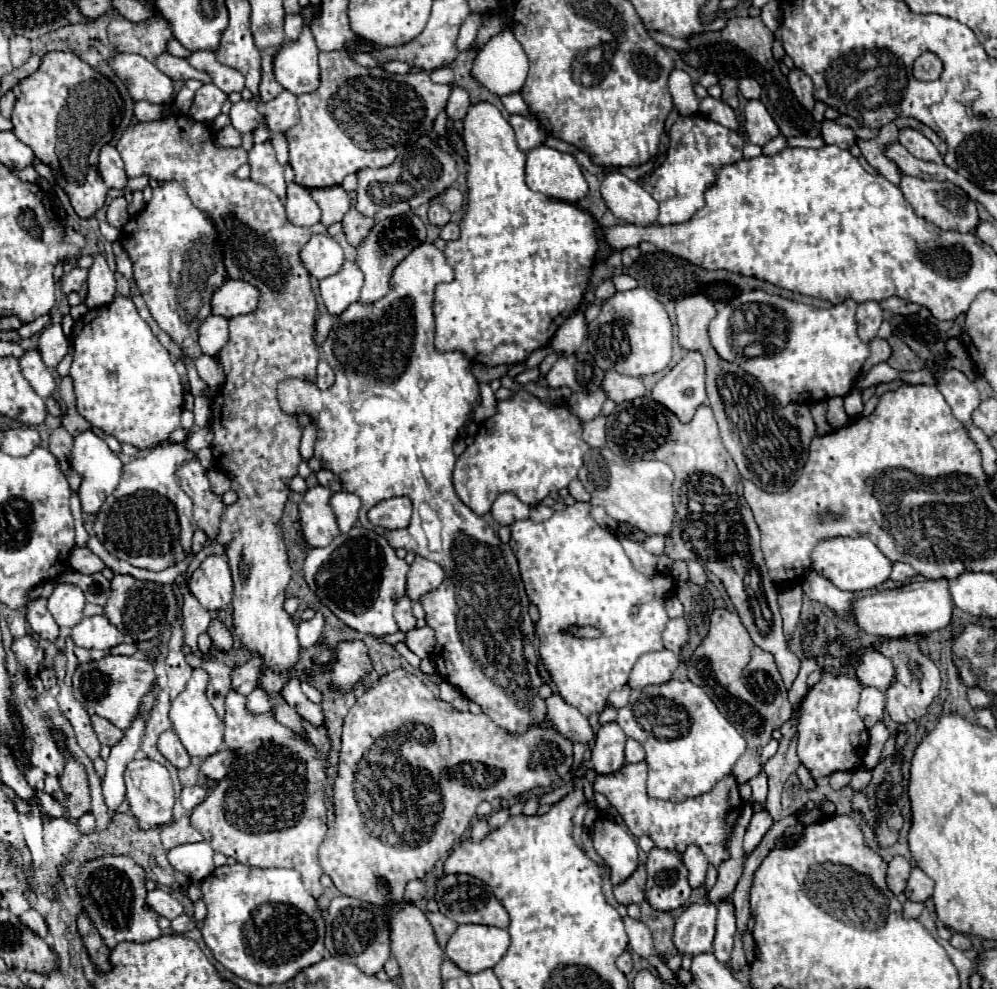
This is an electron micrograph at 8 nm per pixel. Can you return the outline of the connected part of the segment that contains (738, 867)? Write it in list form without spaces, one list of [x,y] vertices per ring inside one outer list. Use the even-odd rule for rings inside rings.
[[[738,818],[736,826],[732,828],[730,838],[726,840],[728,858],[722,860],[722,864],[718,866],[718,882],[708,894],[710,904],[722,902],[722,898],[730,898],[742,876],[742,866],[746,858],[746,854],[742,854],[742,838],[744,838],[746,826],[748,826],[748,818]]]

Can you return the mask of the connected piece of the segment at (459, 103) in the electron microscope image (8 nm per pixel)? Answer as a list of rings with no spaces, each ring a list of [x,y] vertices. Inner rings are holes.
[[[454,88],[450,98],[448,98],[448,104],[446,104],[446,114],[450,120],[462,120],[466,116],[466,110],[470,106],[470,96],[464,88]]]

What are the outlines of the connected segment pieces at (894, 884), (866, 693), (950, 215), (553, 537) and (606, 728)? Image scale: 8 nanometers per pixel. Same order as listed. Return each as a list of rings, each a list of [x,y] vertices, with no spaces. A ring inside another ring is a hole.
[[[894,856],[892,862],[888,862],[888,876],[886,876],[886,884],[888,888],[898,896],[904,892],[908,876],[910,876],[910,864],[906,858],[902,856]]]
[[[864,688],[860,694],[858,712],[866,726],[874,726],[876,722],[884,722],[886,710],[886,694],[878,688]]]
[[[902,176],[900,180],[900,190],[904,194],[904,198],[912,204],[912,208],[916,210],[918,216],[926,218],[928,222],[936,224],[942,230],[958,230],[958,232],[974,232],[976,224],[980,222],[978,212],[976,212],[976,204],[968,198],[968,194],[958,188],[952,182],[938,182],[938,180],[922,180],[922,178],[910,178],[910,176]]]
[[[576,502],[562,512],[554,512],[554,516],[544,522],[534,522],[528,518],[510,524],[510,546],[520,562],[526,594],[540,612],[536,634],[540,638],[542,664],[556,684],[558,694],[568,704],[576,706],[584,716],[602,712],[608,706],[608,696],[628,684],[630,670],[642,654],[664,650],[662,630],[670,620],[666,616],[666,596],[670,598],[674,590],[672,574],[656,572],[652,576],[644,576],[642,572],[638,572],[620,546],[618,538],[608,528],[602,528],[594,522],[594,518],[590,516],[590,508],[592,506],[588,502]],[[634,606],[638,606],[636,614],[632,612]],[[572,626],[600,626],[602,638],[578,638],[568,632]]]
[[[616,722],[604,724],[596,732],[592,748],[592,766],[596,774],[612,774],[624,766],[626,736]]]

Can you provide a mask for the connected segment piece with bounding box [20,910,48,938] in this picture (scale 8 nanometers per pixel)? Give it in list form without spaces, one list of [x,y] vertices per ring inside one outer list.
[[[26,910],[26,912],[20,916],[20,920],[22,920],[30,930],[34,930],[34,934],[38,934],[40,938],[46,936],[48,928],[46,928],[46,922],[44,922],[44,918],[42,918],[42,914],[40,914],[38,910]]]

